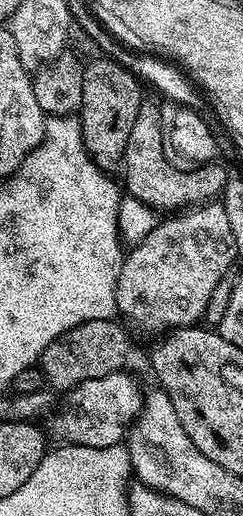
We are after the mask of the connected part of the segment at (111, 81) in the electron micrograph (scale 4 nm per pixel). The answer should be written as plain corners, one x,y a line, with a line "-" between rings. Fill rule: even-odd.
109,57
95,59
84,63
82,73
82,105
78,118
84,147
98,166
119,168
124,161
130,129
134,129
134,120
138,117
138,109
146,102
146,95
140,92
141,81
122,64

